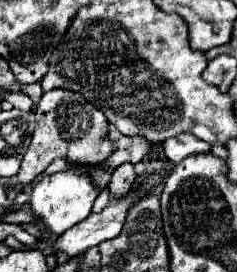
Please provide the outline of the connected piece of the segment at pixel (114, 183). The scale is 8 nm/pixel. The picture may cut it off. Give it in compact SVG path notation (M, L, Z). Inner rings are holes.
M123 163L121 167L117 167L117 169L113 171L111 181L109 181L107 187L109 187L109 191L111 191L113 195L123 197L123 195L127 195L127 193L131 191L131 185L133 185L135 177L137 177L137 173L135 173L133 165L131 165L131 163Z

